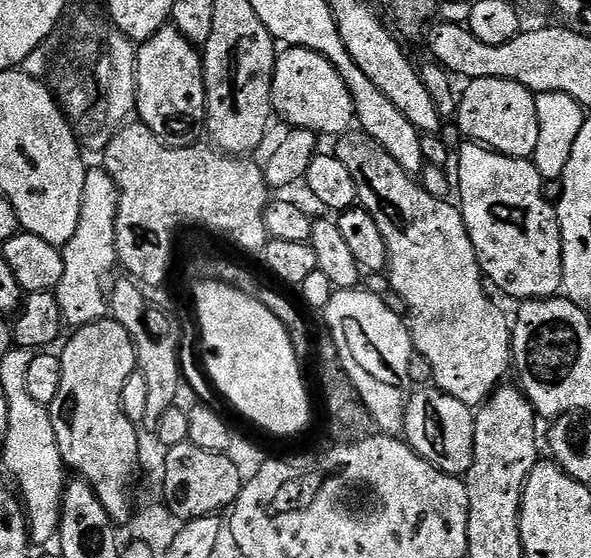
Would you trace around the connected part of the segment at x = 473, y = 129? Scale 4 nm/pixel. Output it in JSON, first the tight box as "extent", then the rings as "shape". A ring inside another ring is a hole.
{"extent":[455,79,538,158],"shape":[[[510,79],[468,81],[459,94],[455,124],[469,142],[488,146],[507,157],[531,158],[538,147],[536,94]]]}

